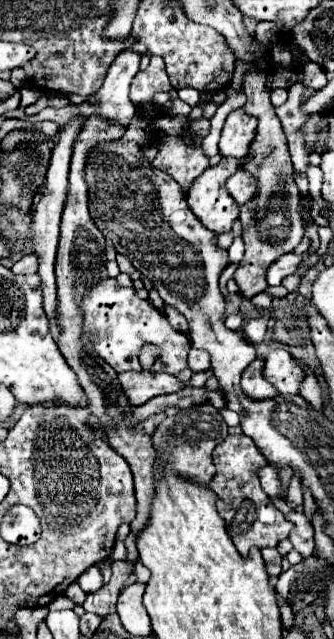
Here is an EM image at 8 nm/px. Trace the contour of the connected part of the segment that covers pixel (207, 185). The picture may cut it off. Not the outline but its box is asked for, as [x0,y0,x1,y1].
[187,159,247,233]

